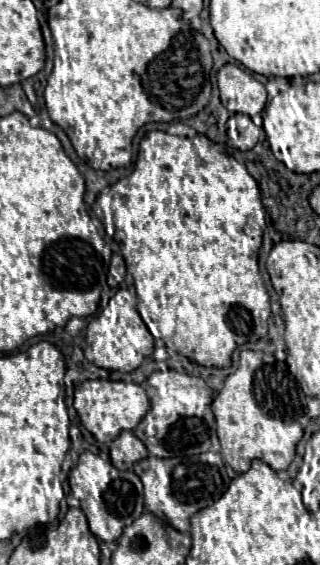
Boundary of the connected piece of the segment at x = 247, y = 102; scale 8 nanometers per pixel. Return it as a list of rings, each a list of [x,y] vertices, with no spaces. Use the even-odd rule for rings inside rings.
[[[224,65],[218,71],[218,89],[222,105],[232,113],[258,115],[266,105],[266,89],[246,69],[238,65]]]

